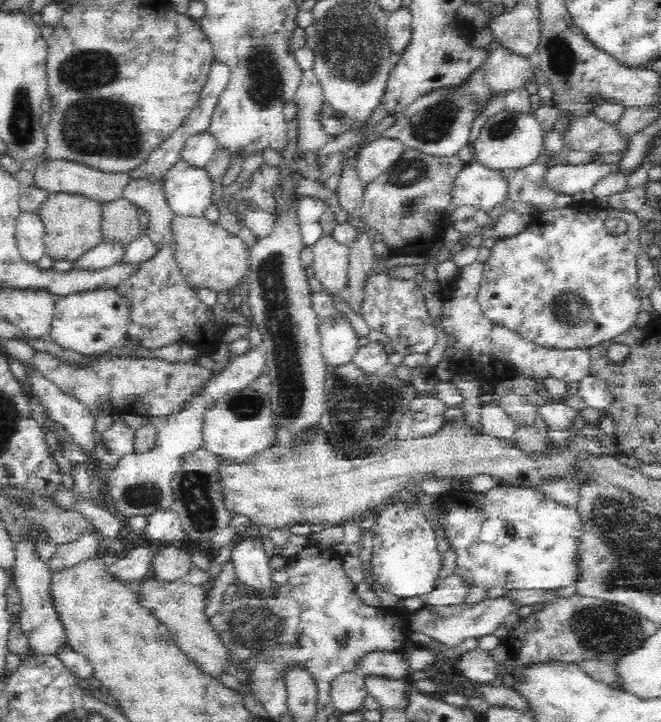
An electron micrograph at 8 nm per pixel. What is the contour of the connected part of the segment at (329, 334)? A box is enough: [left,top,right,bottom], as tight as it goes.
[319,314,362,368]

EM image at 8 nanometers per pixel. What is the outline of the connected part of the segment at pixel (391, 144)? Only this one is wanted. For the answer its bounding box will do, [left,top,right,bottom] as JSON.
[356,135,406,182]

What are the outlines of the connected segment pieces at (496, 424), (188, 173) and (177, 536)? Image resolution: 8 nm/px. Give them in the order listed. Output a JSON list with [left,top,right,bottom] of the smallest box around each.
[[478,400,517,439],[164,160,216,219],[143,510,187,543]]

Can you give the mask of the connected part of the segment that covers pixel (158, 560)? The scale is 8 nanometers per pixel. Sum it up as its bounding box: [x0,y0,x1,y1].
[152,544,193,582]

